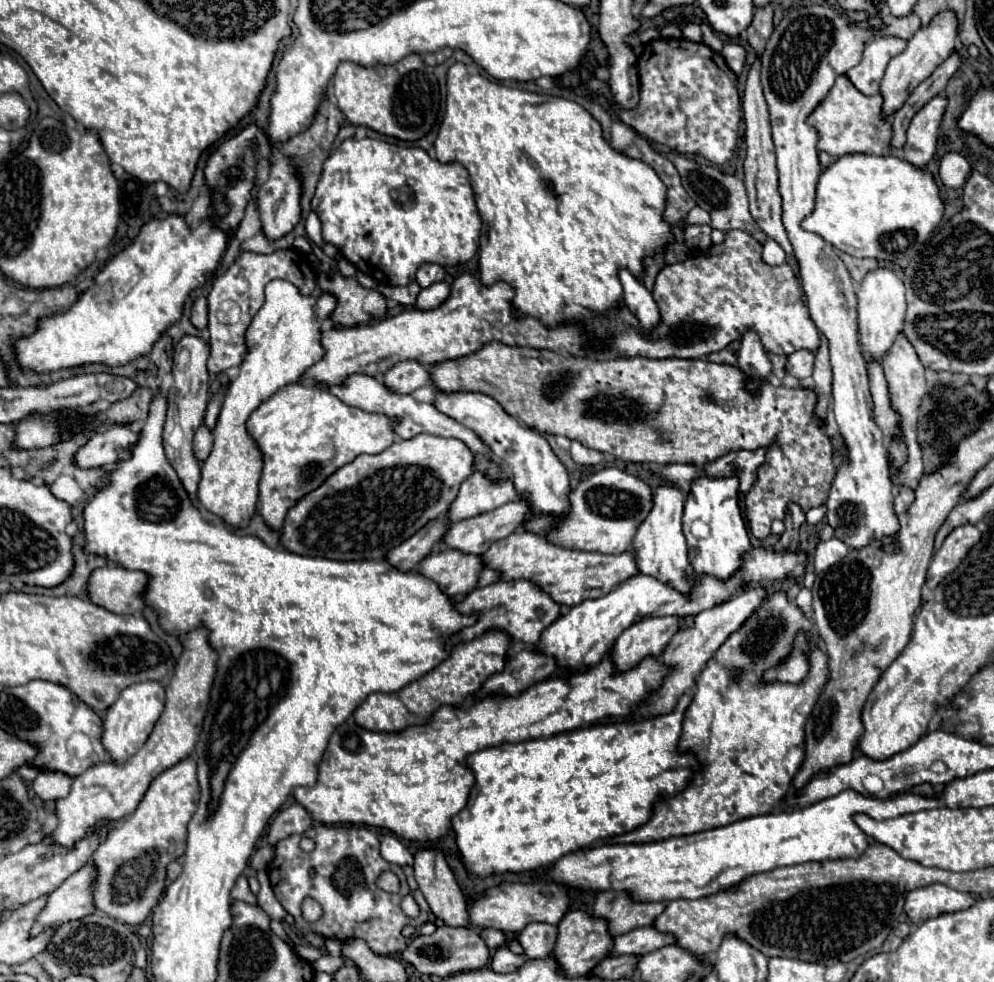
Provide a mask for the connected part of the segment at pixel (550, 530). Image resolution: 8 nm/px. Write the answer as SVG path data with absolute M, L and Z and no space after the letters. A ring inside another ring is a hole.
M607 467L599 473L593 473L587 481L581 481L569 497L571 511L565 519L555 521L553 517L535 515L533 521L525 525L525 529L533 533L545 533L551 543L569 549L621 555L631 549L637 527L645 521L653 507L653 489L639 477L633 477L617 467Z

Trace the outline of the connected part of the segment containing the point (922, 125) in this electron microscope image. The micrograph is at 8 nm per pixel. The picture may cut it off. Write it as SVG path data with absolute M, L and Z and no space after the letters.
M935 95L917 111L917 115L911 119L911 127L907 131L907 143L903 149L903 159L925 167L931 157L935 155L935 143L937 143L937 129L941 123L941 117L947 107L947 97Z

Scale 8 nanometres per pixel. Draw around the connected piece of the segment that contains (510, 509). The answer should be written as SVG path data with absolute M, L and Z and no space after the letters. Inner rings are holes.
M521 497L519 501L501 505L489 513L453 523L445 531L441 543L447 549L483 555L491 543L505 539L507 535L511 535L521 527L527 509L529 509L529 501Z

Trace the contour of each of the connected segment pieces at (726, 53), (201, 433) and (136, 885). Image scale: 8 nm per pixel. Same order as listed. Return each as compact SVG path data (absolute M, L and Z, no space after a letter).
M725 41L723 49L721 49L721 55L725 57L727 65L739 75L741 69L743 69L743 65L745 65L745 55L747 55L745 49L743 49L743 45L739 45L737 41Z
M201 425L193 437L193 455L197 461L205 461L211 449L213 449L213 435L205 425Z
M187 757L157 775L135 813L125 817L121 827L117 825L111 829L105 841L101 841L95 849L91 859L97 871L91 887L93 905L111 919L137 927L145 923L153 907L159 903L165 891L167 865L183 855L187 823L197 809L199 785L195 771L195 759Z

